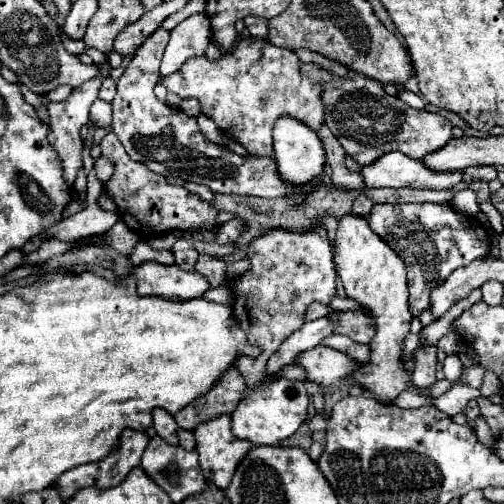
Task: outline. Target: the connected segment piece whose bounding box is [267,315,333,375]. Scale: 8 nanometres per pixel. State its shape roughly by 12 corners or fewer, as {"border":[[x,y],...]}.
{"border":[[327,315],[293,331],[269,357],[269,373],[291,365],[333,333]]}

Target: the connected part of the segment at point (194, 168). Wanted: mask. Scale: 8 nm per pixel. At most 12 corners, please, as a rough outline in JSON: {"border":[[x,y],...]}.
{"border":[[169,31],[117,81],[111,129],[131,159],[213,193],[287,197],[273,157],[211,143],[155,97]]}

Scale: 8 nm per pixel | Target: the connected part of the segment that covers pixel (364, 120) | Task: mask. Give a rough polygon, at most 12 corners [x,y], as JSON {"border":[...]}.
{"border":[[317,63],[325,123],[359,165],[423,159],[453,137],[357,71]]}

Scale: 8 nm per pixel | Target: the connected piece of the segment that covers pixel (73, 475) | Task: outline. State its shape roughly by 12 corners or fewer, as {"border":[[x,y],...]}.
{"border":[[87,463],[59,475],[63,499],[77,489],[95,485],[97,463]]}

